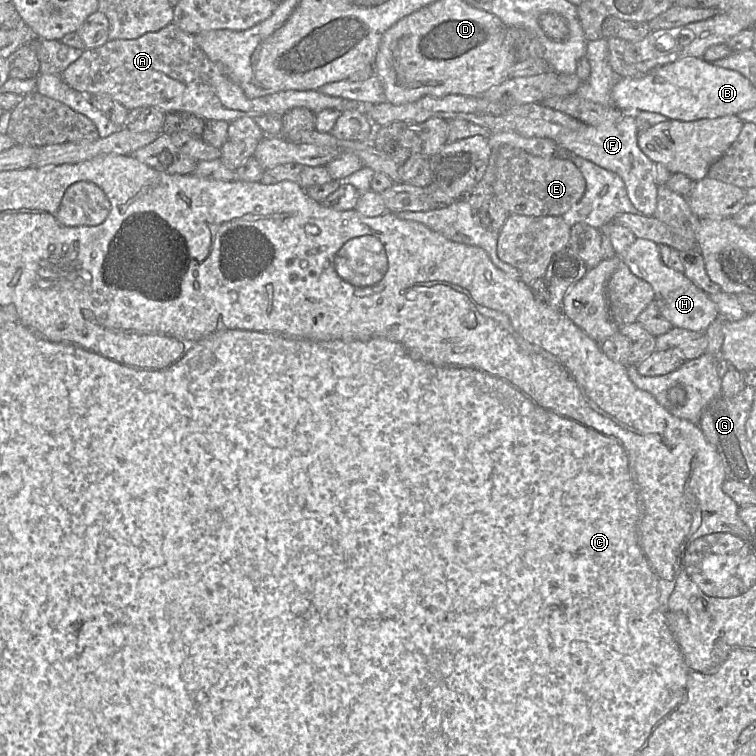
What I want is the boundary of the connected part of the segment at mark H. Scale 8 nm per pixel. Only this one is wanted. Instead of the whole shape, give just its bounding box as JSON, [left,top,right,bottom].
[619,238,719,332]

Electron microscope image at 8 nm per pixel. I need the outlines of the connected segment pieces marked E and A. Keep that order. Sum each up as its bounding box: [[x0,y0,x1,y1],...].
[[493,145,585,216],[62,22,374,122]]

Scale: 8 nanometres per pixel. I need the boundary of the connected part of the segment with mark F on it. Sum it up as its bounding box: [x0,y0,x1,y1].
[553,113,657,216]

